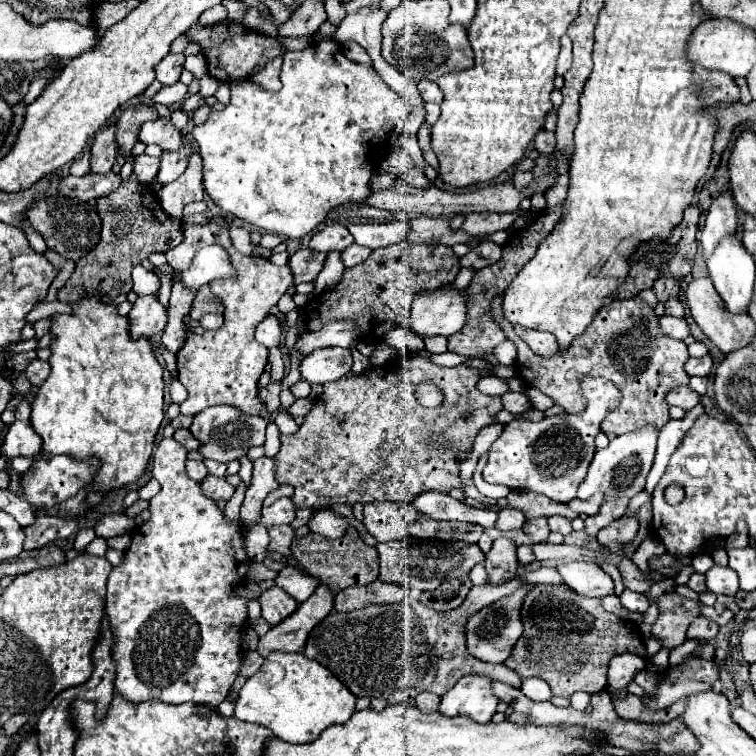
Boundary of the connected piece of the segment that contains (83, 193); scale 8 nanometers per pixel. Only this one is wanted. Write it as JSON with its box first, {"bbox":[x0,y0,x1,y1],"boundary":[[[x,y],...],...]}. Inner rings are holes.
{"bbox":[59,172,121,202],"boundary":[[[107,172],[107,174],[85,174],[85,176],[63,176],[59,192],[67,198],[77,198],[83,202],[103,198],[117,190],[121,186],[121,174],[119,172]]]}

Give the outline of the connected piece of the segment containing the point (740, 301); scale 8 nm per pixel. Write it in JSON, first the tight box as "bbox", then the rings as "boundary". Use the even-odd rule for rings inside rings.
{"bbox":[707,236,755,314],"boundary":[[[725,236],[715,246],[715,252],[707,260],[709,278],[713,280],[719,296],[733,314],[745,312],[755,282],[753,256],[743,248],[737,236]]]}

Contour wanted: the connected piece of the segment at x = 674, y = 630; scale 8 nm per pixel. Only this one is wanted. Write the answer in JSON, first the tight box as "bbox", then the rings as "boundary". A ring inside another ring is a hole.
{"bbox":[651,592,701,648],"boundary":[[[677,592],[661,594],[655,600],[659,608],[659,618],[653,622],[651,632],[657,636],[665,648],[675,648],[685,642],[685,632],[689,624],[701,614],[701,602],[679,596]]]}

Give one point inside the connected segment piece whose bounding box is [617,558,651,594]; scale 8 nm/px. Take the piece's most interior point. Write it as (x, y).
(634, 580)

